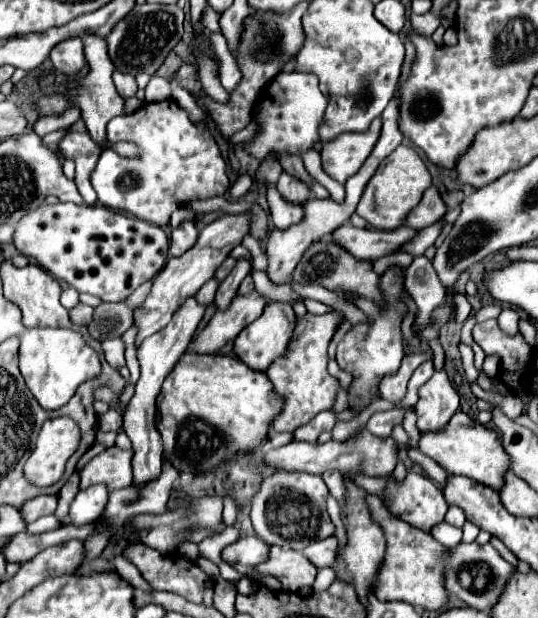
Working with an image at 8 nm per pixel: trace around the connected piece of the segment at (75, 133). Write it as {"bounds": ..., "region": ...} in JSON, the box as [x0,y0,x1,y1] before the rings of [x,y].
{"bounds":[59,119,103,205],"region":[[[81,119],[77,123],[73,123],[67,137],[61,139],[59,151],[63,157],[69,157],[77,163],[75,185],[77,185],[85,205],[95,205],[97,193],[91,184],[91,169],[95,169],[97,159],[99,159],[103,149],[89,137]]]}

